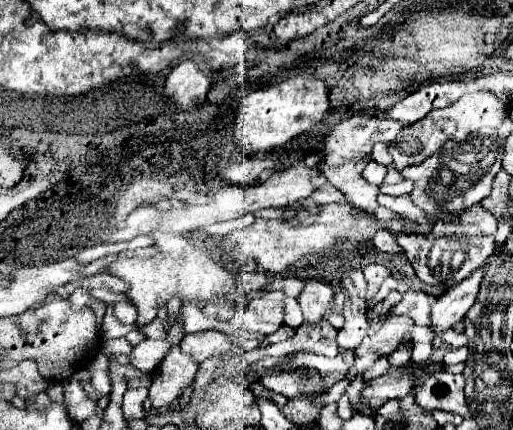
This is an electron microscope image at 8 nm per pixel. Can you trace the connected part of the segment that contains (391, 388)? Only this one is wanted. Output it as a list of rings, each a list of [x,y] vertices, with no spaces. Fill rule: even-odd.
[[[398,371],[390,375],[382,375],[378,379],[372,379],[370,385],[366,383],[358,403],[360,405],[368,404],[374,410],[384,405],[388,399],[398,397],[400,393],[408,393],[410,387],[414,387],[416,377],[402,377]]]

